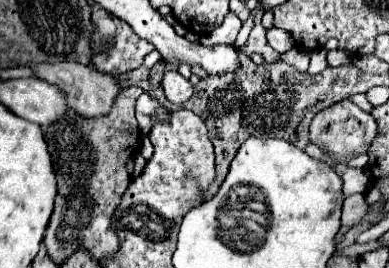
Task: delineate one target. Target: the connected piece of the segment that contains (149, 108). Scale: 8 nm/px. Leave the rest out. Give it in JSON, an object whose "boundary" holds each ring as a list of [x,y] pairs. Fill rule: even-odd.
{"boundary":[[[150,93],[140,95],[140,99],[136,101],[136,111],[144,113],[144,115],[150,115],[150,117],[156,117],[160,123],[168,123],[168,119],[164,115],[164,107]]]}

